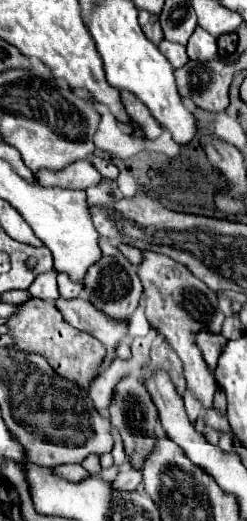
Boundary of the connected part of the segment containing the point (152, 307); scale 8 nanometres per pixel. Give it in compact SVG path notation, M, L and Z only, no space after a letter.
M144 251L144 259L140 263L138 275L148 295L148 301L146 301L148 321L160 331L160 337L164 337L180 355L184 363L184 377L186 377L188 389L192 389L196 397L200 397L204 407L210 407L214 391L218 389L218 381L216 381L214 371L204 361L202 351L196 345L196 335L200 331L208 331L216 335L222 329L224 313L218 307L216 293L208 291L206 285L198 277L194 277L184 265L158 253Z

